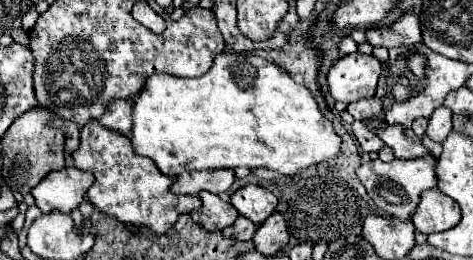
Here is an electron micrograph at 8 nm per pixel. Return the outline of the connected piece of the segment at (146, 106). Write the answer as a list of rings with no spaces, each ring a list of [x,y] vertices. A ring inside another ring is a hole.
[[[221,54],[213,68],[199,78],[175,78],[169,74],[151,76],[143,92],[135,98],[133,134],[135,152],[149,156],[167,176],[177,176],[183,170],[211,168],[269,168],[279,174],[297,174],[303,168],[317,166],[323,160],[335,158],[341,150],[341,138],[331,122],[321,114],[313,94],[305,84],[297,84],[289,72],[277,64],[253,54]]]

